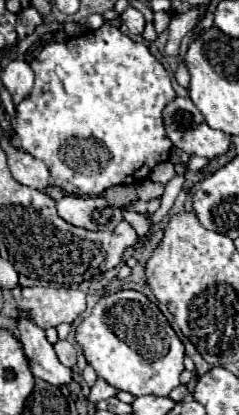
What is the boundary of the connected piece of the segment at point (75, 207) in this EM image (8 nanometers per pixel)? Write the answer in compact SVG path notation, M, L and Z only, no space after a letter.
M64 195L60 201L56 201L56 209L58 215L82 229L90 229L90 231L112 231L120 221L122 221L122 211L118 207L108 205L108 201L104 197L74 197L74 195Z

